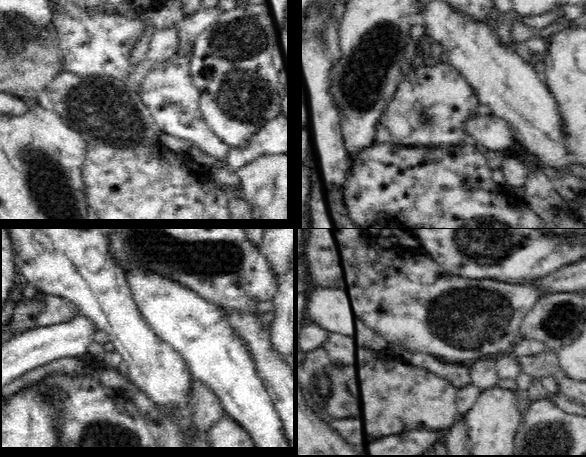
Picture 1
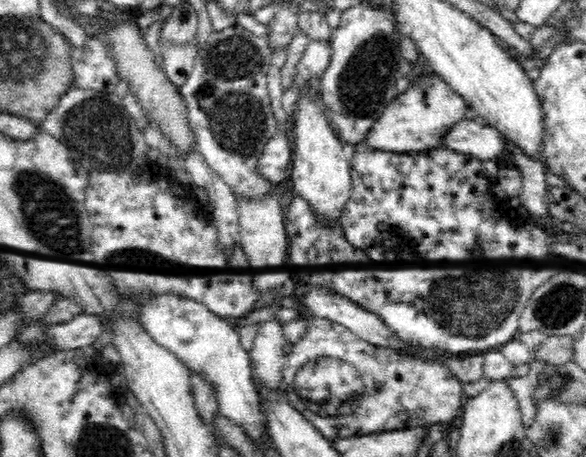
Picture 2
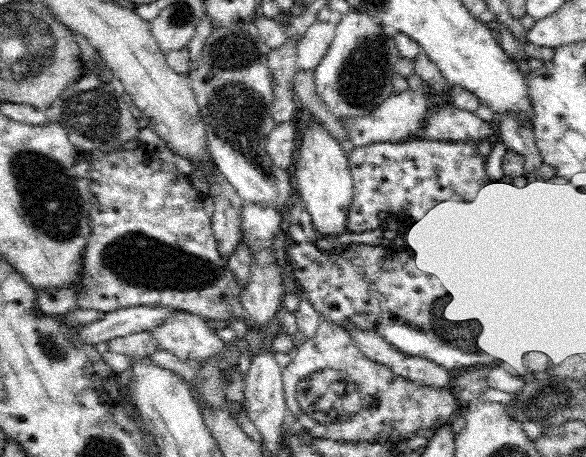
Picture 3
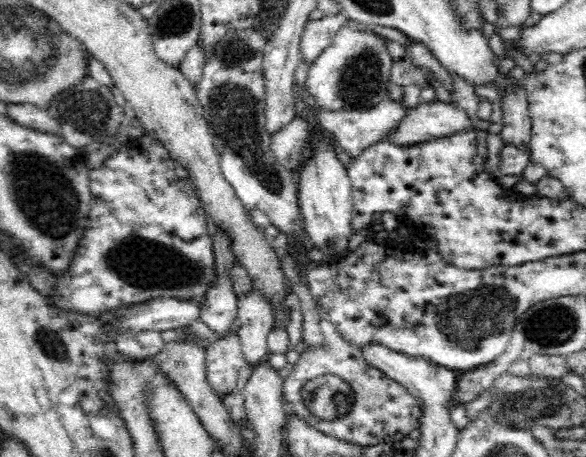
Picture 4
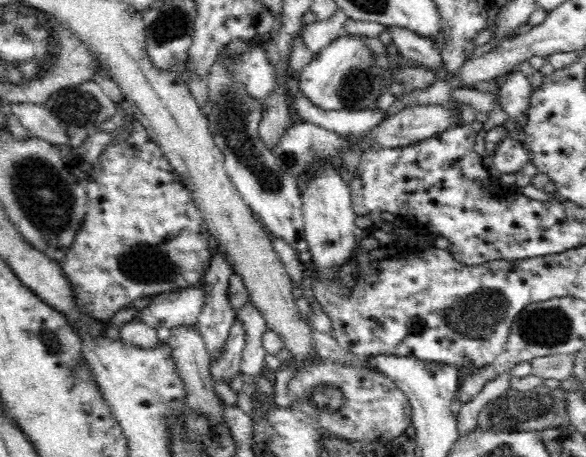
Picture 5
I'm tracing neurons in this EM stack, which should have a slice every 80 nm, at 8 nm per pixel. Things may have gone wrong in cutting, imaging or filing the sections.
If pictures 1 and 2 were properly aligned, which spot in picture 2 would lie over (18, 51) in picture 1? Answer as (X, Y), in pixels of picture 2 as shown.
(21, 67)

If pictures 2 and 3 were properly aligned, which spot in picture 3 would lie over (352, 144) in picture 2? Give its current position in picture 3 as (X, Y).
(353, 136)

